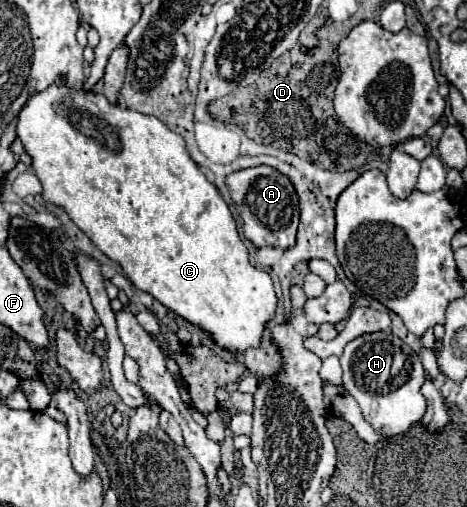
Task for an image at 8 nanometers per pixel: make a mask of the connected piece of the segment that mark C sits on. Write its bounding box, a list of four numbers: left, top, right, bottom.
[16,85,278,355]

